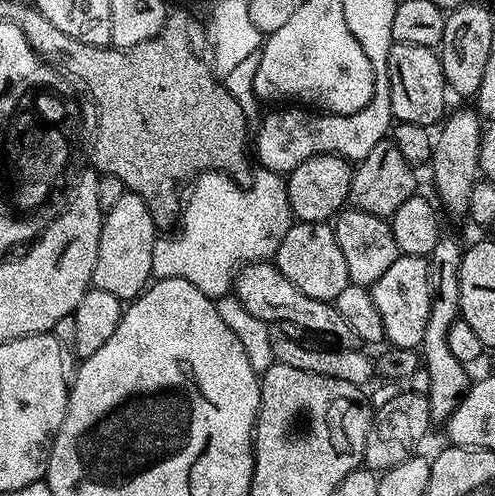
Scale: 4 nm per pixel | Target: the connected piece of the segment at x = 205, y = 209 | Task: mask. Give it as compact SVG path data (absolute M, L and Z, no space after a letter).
M258 169L253 183L244 190L225 172L206 172L192 183L189 203L181 218L181 235L172 242L165 238L154 241L151 258L152 277L185 278L208 291L217 286L232 262L269 260L276 255L283 236L287 236L295 219L289 206L289 188L280 173Z

